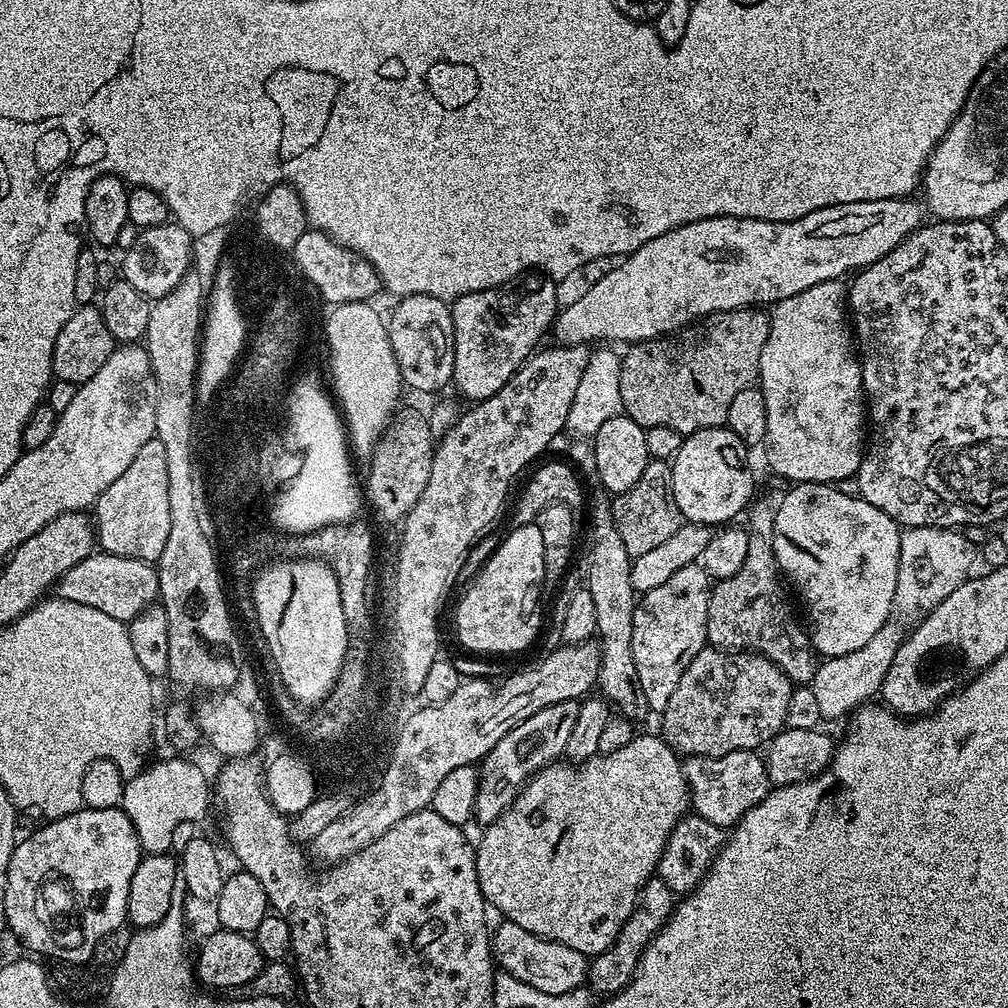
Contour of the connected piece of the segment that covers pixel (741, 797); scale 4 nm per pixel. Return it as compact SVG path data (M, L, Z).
M739 748L721 756L690 756L683 765L695 815L725 830L731 829L750 809L758 806L770 791L764 761L756 750Z

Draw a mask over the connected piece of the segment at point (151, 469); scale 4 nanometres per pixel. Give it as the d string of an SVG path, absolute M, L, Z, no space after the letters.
M155 438L146 442L138 454L134 454L134 462L123 472L102 494L94 505L94 527L99 547L110 554L118 554L126 558L138 558L149 562L159 561L162 549L166 547L166 538L170 535L170 478L166 474L166 450L162 442Z

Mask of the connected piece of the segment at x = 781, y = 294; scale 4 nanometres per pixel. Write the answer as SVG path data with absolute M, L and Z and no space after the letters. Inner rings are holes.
M912 198L839 204L786 222L739 216L702 218L658 238L650 238L650 242L623 257L620 264L606 274L606 278L587 285L583 289L585 292L573 304L565 308L563 305L557 311L554 334L556 332L561 345L592 346L597 342L611 342L616 346L631 346L641 344L643 340L667 336L699 320L701 316L722 310L774 306L779 300L802 294L802 290L810 290L810 286L818 286L818 282L839 280L868 268L890 254L894 246L901 244L921 224L920 208Z

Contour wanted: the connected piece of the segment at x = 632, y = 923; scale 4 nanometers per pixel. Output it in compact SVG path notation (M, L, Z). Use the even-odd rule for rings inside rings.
M653 878L644 883L644 889L636 900L636 908L630 914L630 918L622 926L618 938L605 952L591 957L588 961L587 987L593 993L611 994L620 992L636 973L636 967L640 961L640 955L646 950L646 946L656 937L658 930L662 930L665 920L672 915L674 907L674 893L666 882L659 878Z

